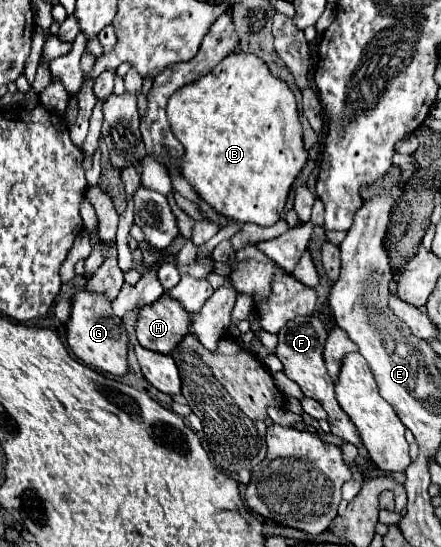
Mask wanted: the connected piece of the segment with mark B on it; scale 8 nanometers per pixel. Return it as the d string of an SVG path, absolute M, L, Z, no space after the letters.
M234 53L222 59L204 79L182 87L168 101L168 121L172 133L184 145L184 179L196 193L220 215L238 223L274 225L286 205L290 187L308 161L302 141L302 123L298 119L296 99L290 87L274 77L268 65L252 53Z

